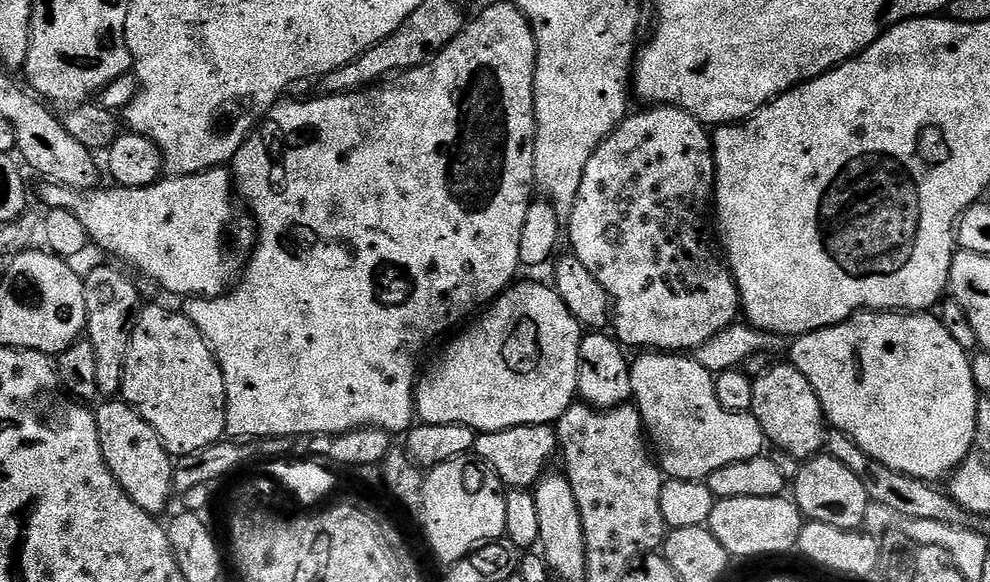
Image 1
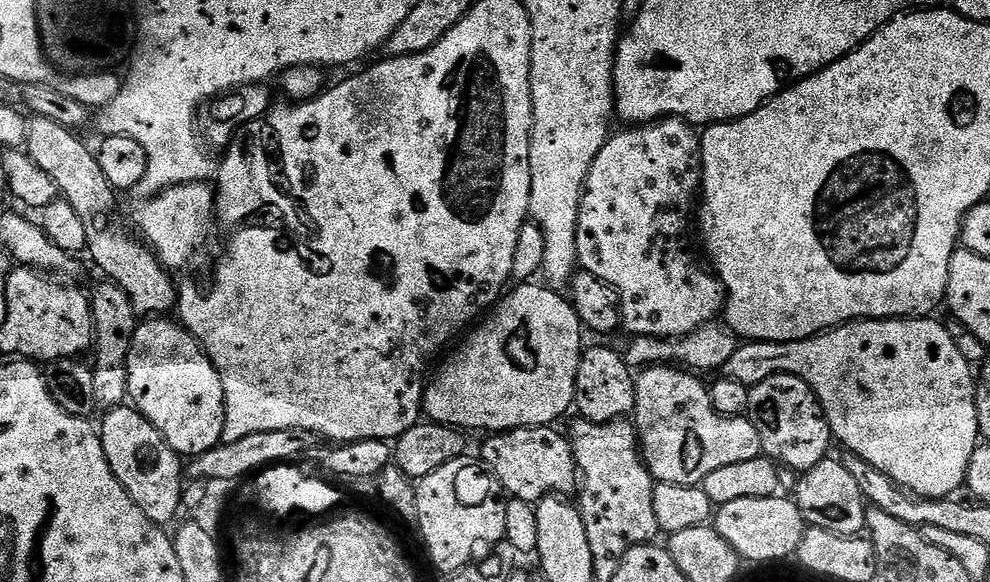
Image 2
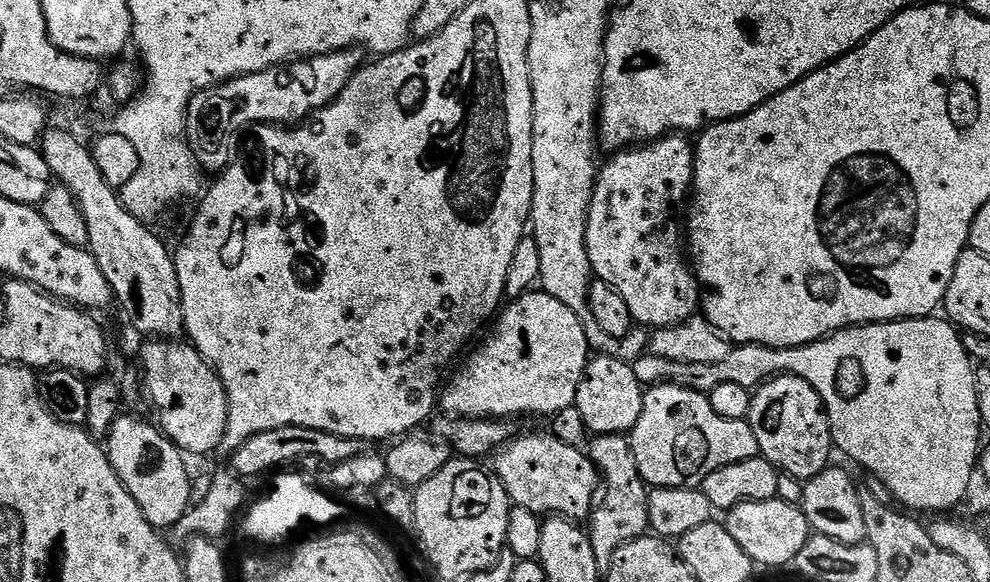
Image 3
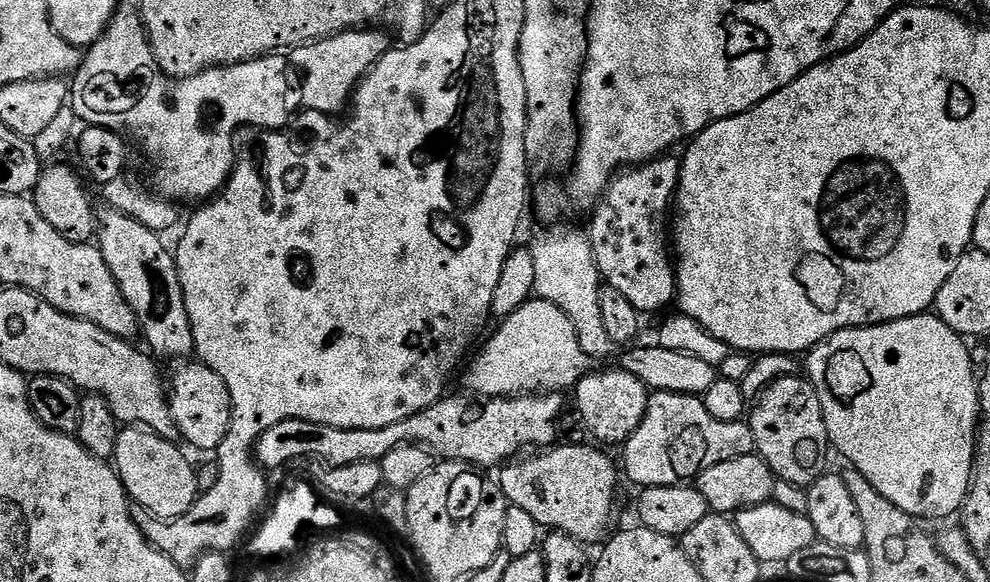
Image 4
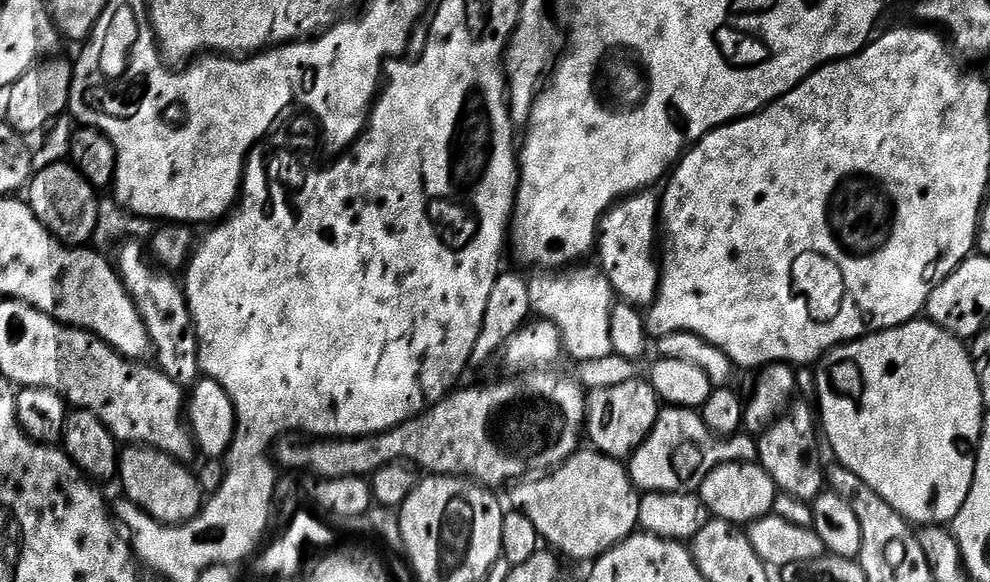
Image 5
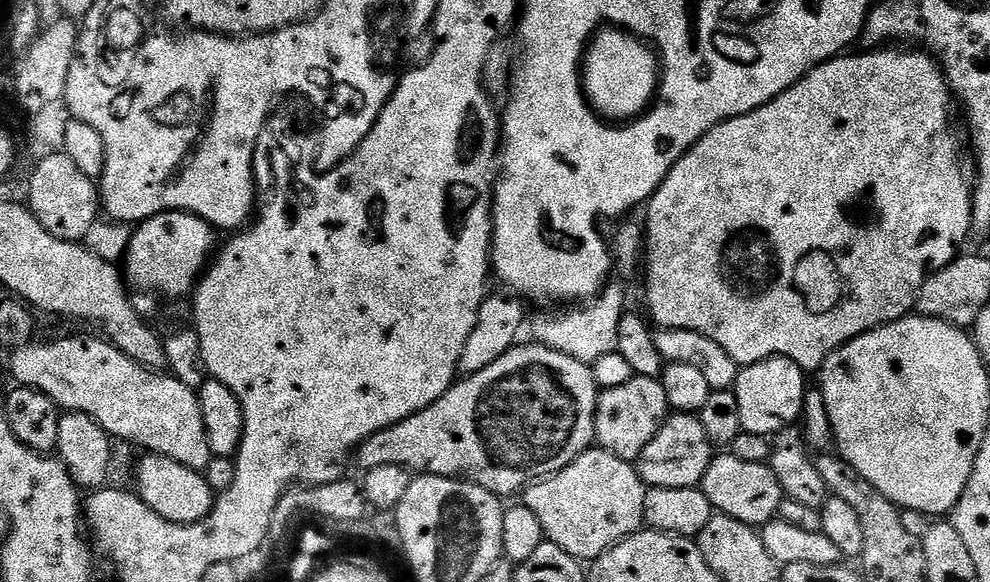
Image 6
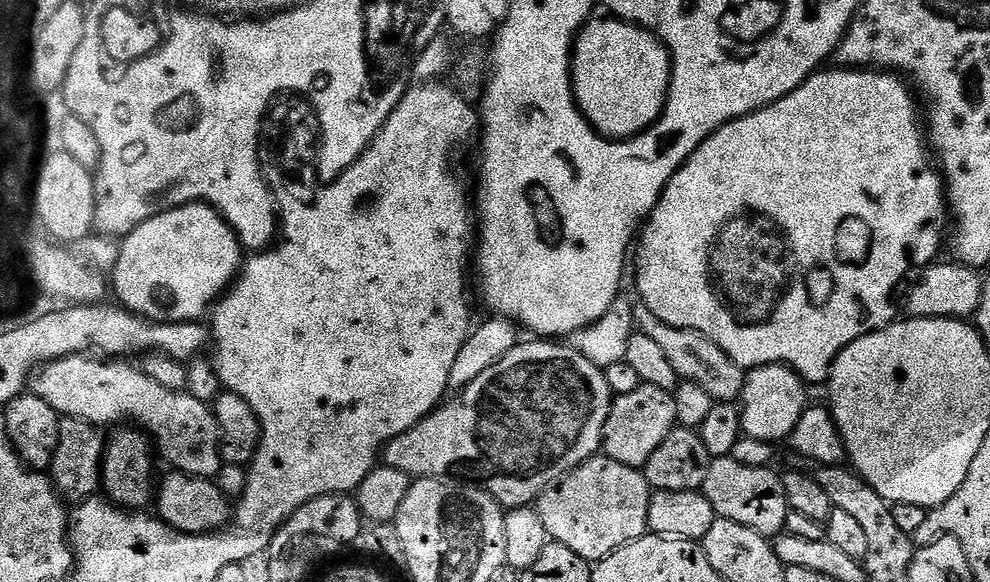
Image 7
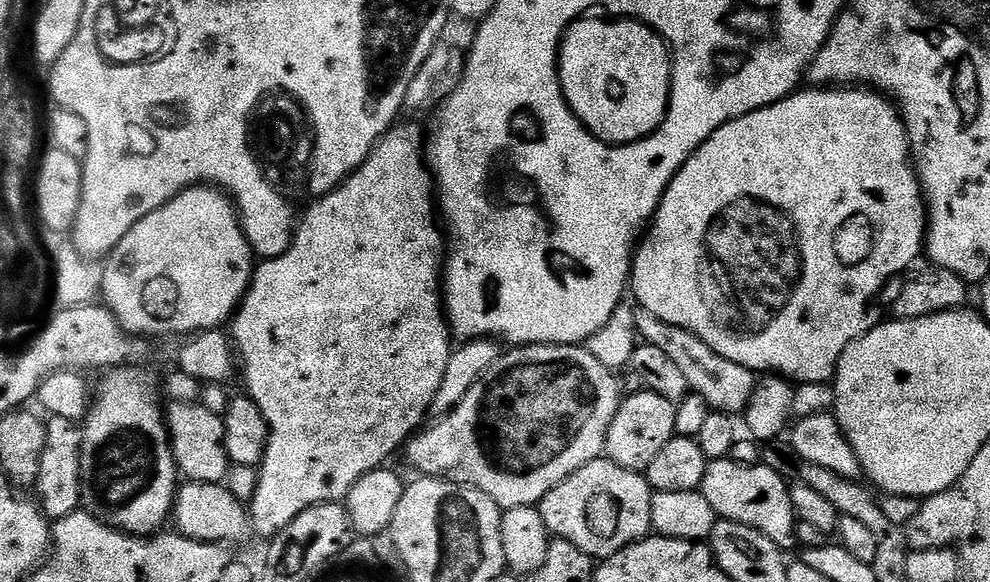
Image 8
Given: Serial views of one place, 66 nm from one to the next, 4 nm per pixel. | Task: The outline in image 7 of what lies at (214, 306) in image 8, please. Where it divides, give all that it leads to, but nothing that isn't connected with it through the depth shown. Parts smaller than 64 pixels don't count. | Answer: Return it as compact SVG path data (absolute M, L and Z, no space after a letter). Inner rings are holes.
M201 203L184 204L180 208L171 208L169 212L163 212L154 218L150 218L146 222L142 222L134 231L123 237L123 239L119 241L119 245L120 253L118 254L118 262L114 266L112 273L110 273L111 291L112 288L116 291L118 298L116 300L119 301L129 313L143 316L145 320L158 324L177 324L178 322L186 322L187 320L199 321L201 318L207 317L216 301L232 287L246 259L246 252L236 236L236 229L228 225L227 222L224 221L224 217L221 216L212 205Z

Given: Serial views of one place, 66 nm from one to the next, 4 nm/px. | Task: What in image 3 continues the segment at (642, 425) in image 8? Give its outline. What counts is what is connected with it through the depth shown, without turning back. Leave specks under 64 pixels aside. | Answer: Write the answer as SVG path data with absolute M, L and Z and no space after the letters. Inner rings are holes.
M596 354L589 359L588 369L580 379L574 412L596 436L628 434L642 415L645 391L645 385L638 382L638 374L634 374L629 361Z

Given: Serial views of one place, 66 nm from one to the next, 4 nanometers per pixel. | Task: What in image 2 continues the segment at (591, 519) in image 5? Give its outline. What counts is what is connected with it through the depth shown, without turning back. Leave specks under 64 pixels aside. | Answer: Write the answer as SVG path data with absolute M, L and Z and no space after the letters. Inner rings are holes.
M552 426L513 428L510 432L492 434L478 451L479 459L499 482L511 499L535 505L549 494L568 494L578 484L578 469L569 437Z

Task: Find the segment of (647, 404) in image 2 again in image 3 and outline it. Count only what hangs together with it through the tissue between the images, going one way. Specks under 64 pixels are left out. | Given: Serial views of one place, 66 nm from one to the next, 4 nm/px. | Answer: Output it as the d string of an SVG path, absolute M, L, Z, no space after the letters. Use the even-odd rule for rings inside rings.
M654 384L645 391L642 415L632 428L630 443L634 462L638 462L638 474L652 488L700 488L714 470L760 455L758 438L754 438L754 430L750 430L747 420L721 418L705 393L677 384Z

